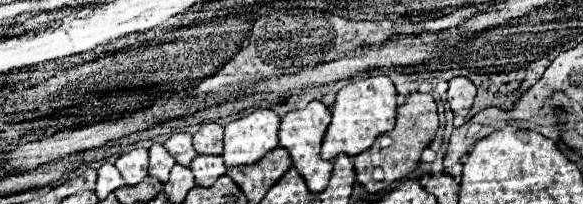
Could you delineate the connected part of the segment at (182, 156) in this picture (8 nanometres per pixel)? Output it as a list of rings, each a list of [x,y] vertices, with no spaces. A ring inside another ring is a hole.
[[[187,132],[171,134],[163,146],[175,158],[175,162],[183,164],[183,166],[189,166],[191,160],[195,158],[195,154],[197,154],[193,150],[193,144],[191,144],[191,134],[187,134]]]

